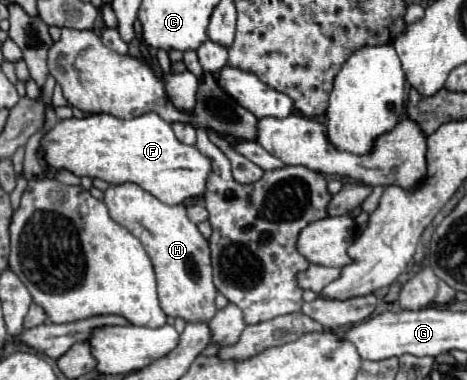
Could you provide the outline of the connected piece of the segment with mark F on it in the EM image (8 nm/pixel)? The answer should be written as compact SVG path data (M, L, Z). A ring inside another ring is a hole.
M96 113L82 119L62 119L40 139L44 161L52 169L66 169L78 177L102 179L110 185L136 183L166 205L178 205L186 197L202 197L210 159L196 147L184 145L174 137L170 123L156 113L134 119L116 119Z

